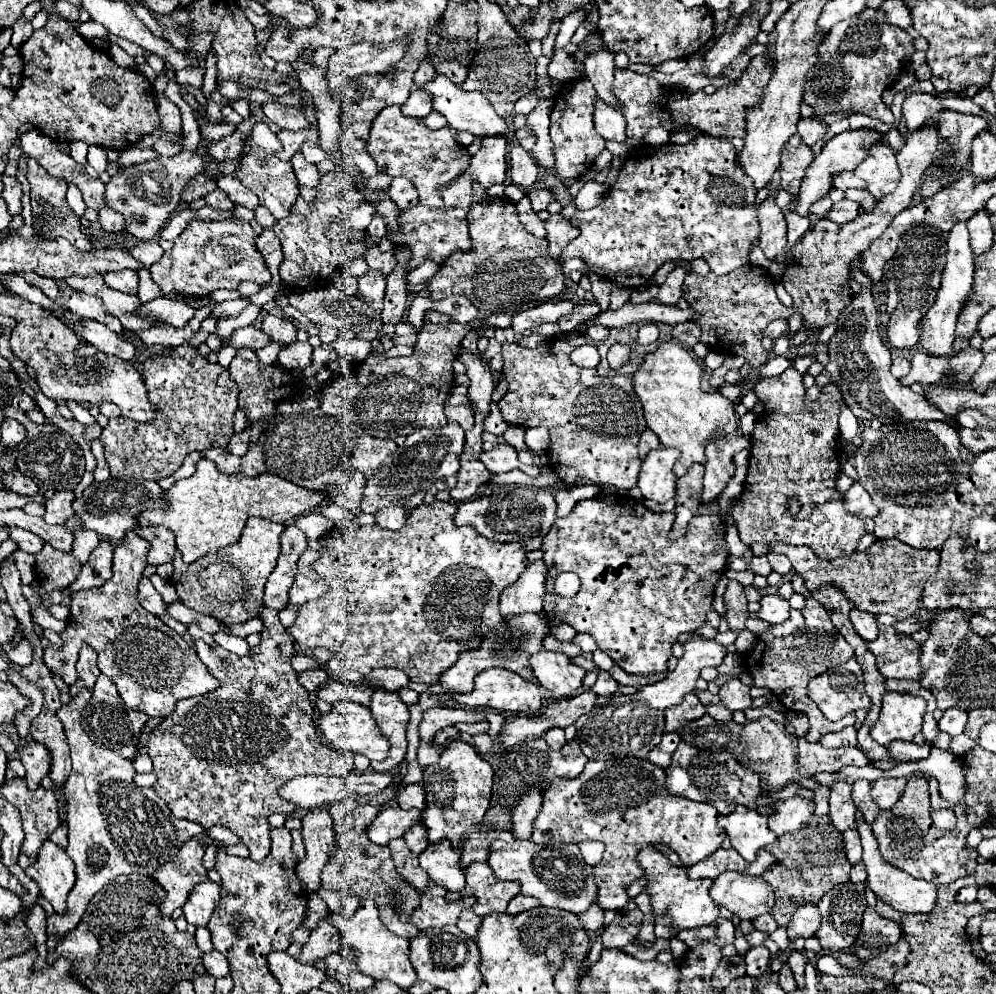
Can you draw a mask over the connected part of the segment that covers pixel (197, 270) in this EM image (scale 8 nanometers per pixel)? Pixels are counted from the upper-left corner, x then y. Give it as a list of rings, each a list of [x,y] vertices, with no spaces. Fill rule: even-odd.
[[[191,220],[175,238],[173,248],[163,252],[161,260],[149,268],[151,278],[161,286],[163,294],[179,292],[185,296],[209,296],[217,288],[237,290],[243,280],[269,284],[271,272],[267,270],[265,260],[255,246],[255,238],[255,230],[243,220]]]

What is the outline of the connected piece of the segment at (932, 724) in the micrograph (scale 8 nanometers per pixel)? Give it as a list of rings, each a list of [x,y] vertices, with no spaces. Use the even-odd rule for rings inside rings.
[[[925,712],[925,718],[923,718],[923,730],[921,732],[923,732],[923,736],[925,736],[927,742],[933,742],[935,736],[937,736],[937,732],[939,732],[939,726],[937,726],[935,718],[927,716],[927,712]]]

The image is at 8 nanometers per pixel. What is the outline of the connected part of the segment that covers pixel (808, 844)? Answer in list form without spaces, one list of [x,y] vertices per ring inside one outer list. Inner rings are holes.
[[[805,824],[795,834],[779,836],[777,842],[765,846],[765,850],[775,856],[775,864],[765,870],[763,880],[773,886],[775,906],[771,908],[771,916],[779,926],[787,926],[799,906],[817,904],[829,888],[849,880],[851,864],[845,856],[843,834],[831,826],[825,828]]]

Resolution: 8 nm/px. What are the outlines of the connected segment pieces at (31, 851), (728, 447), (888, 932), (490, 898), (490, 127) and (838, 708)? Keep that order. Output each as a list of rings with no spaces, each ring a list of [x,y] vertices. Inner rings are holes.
[[[23,778],[9,780],[3,786],[3,794],[21,812],[25,832],[21,852],[27,856],[37,856],[41,844],[61,824],[55,794],[41,786],[31,792]]]
[[[735,434],[733,438],[713,440],[707,446],[707,452],[705,452],[707,464],[705,464],[705,482],[703,482],[705,488],[701,494],[703,504],[715,500],[725,490],[725,486],[735,474],[733,456],[743,448],[749,448],[749,440],[745,440],[739,434]]]
[[[865,908],[861,932],[853,942],[853,952],[863,962],[881,954],[883,950],[887,950],[887,946],[897,944],[899,938],[901,938],[901,928],[897,922],[881,918],[873,908]]]
[[[469,864],[465,870],[465,888],[461,892],[447,892],[447,900],[455,902],[463,896],[473,896],[473,912],[485,916],[491,912],[505,912],[511,898],[519,894],[517,882],[497,880],[489,864]]]
[[[441,74],[433,82],[427,82],[421,88],[427,90],[433,96],[433,108],[447,118],[447,122],[449,122],[451,128],[471,132],[479,140],[483,140],[487,136],[509,136],[511,134],[505,118],[501,118],[499,114],[495,114],[493,106],[487,102],[487,98],[481,92],[465,92],[465,90],[461,90],[457,84],[449,82],[449,78],[445,78]]]
[[[855,660],[837,664],[815,676],[807,688],[809,698],[819,706],[827,720],[839,720],[859,708],[871,708],[871,700],[865,694],[863,670]]]

